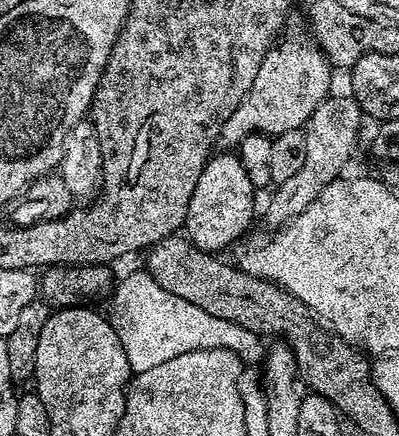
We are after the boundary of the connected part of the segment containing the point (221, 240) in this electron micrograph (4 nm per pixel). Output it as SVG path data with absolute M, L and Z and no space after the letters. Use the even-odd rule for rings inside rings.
M223 150L220 154L212 155L211 159L201 170L201 178L197 178L197 187L193 190L193 198L189 198L189 214L185 225L185 235L201 252L212 254L222 253L222 248L235 244L251 228L251 219L255 216L255 196L257 190L253 182L249 182L249 174L245 166L241 166L238 155L231 150Z

